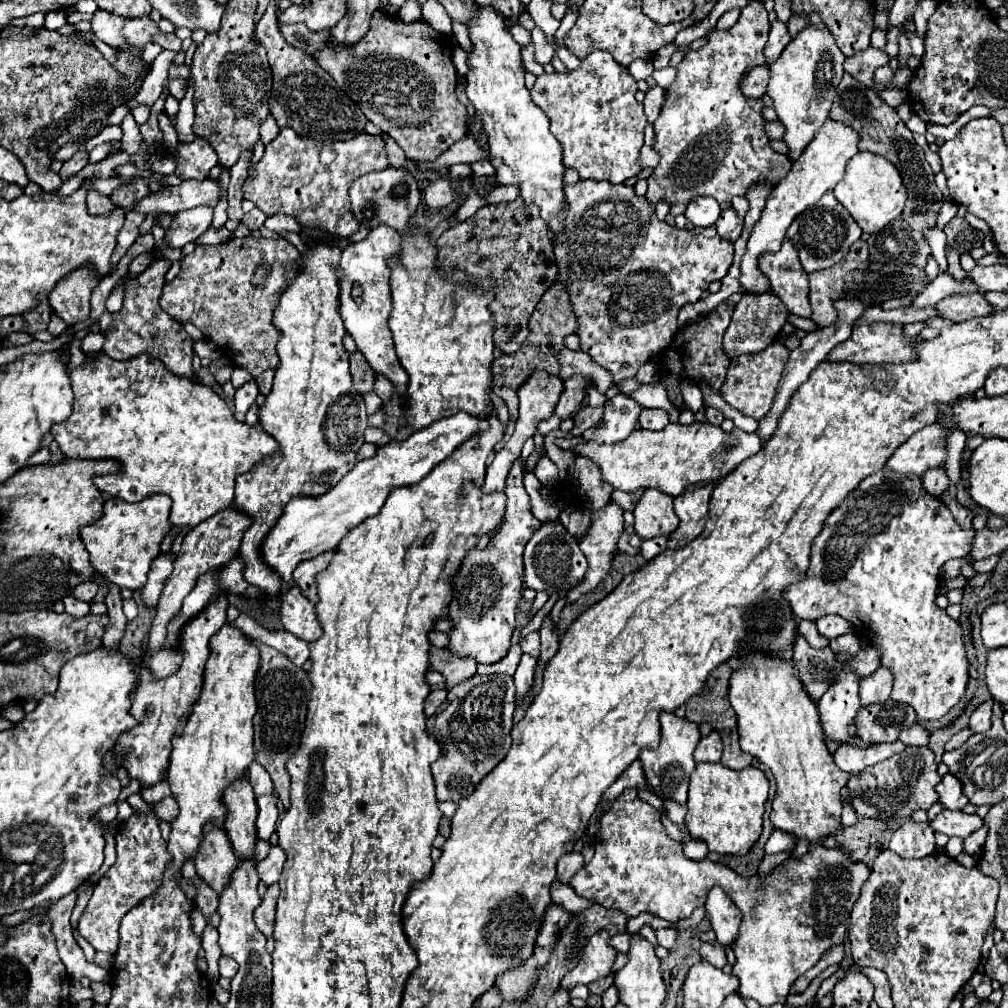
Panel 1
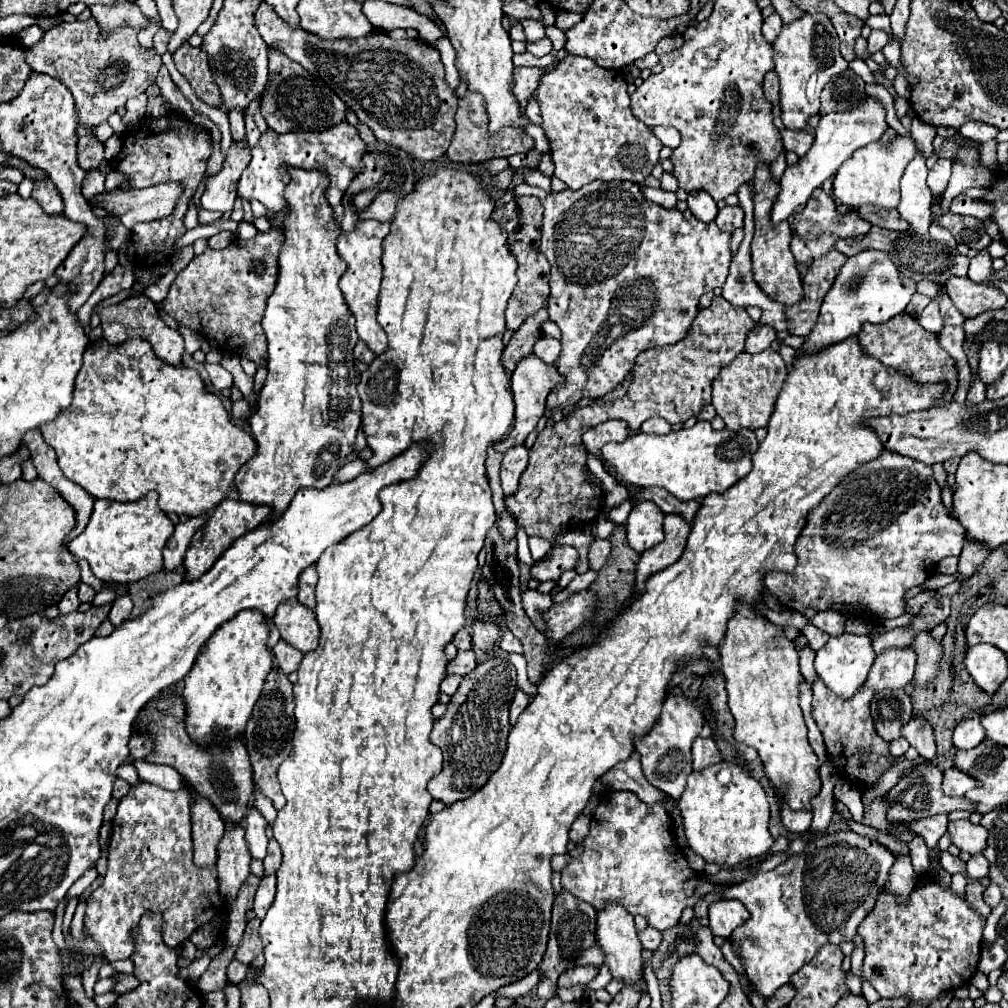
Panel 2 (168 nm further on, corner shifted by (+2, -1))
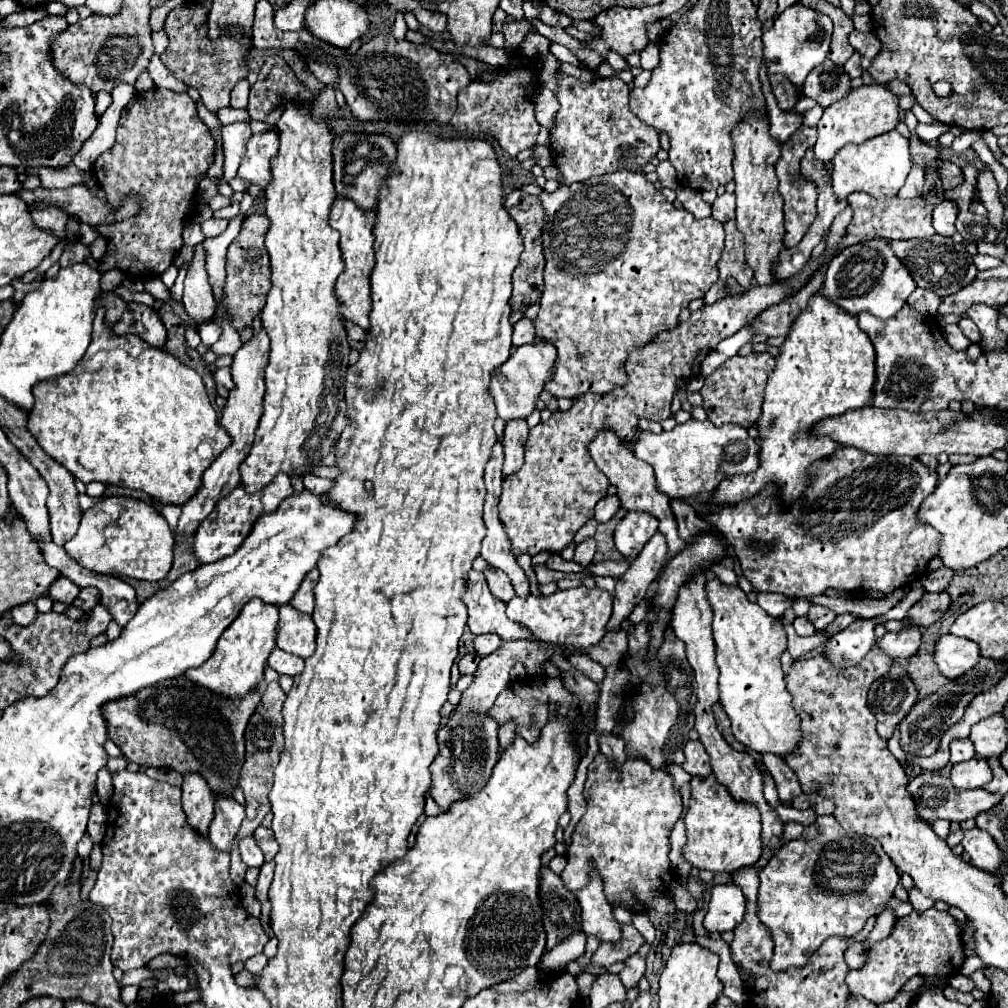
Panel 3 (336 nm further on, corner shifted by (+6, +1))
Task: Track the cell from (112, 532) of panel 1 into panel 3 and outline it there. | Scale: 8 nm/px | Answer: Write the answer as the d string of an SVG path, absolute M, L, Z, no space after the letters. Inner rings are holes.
M112 496L84 512L76 536L64 548L76 562L98 574L156 582L172 568L174 536L164 516L148 504L128 496Z

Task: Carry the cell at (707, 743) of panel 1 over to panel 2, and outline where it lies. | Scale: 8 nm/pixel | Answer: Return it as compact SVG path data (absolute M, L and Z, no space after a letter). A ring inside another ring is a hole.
M696 738L692 744L692 760L694 760L694 770L704 770L710 764L722 762L722 756L714 744L712 738Z

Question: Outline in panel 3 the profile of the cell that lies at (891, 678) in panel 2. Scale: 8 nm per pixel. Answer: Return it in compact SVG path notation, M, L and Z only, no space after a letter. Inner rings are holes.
M908 626L902 632L886 632L882 638L878 638L876 644L892 662L898 662L902 658L908 660L920 648L920 630Z

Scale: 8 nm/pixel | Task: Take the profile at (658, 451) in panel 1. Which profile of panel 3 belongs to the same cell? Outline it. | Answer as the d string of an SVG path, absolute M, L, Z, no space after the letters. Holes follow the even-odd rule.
M694 418L684 424L676 424L670 432L640 432L634 442L634 456L654 468L654 478L660 492L682 500L712 492L724 478L748 474L758 468L758 444L748 436L746 428L736 424L716 428L710 420L700 422Z

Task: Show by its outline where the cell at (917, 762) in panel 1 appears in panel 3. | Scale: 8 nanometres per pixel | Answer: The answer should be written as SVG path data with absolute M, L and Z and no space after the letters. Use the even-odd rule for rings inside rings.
M922 772L914 780L910 780L906 788L916 802L916 812L920 816L920 820L924 820L928 824L932 824L938 818L946 818L946 820L954 820L954 822L962 822L966 818L976 818L976 814L994 808L1002 800L1002 798L996 798L996 794L988 794L982 788L958 792L952 786L952 782L946 776L940 776L938 772Z

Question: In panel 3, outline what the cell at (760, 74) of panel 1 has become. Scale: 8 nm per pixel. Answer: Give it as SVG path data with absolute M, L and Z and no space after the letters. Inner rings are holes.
M768 74L768 80L770 80L772 92L778 100L780 110L790 110L798 100L798 98L792 98L792 86L788 86L788 82L784 82L784 78L780 78L776 74Z

